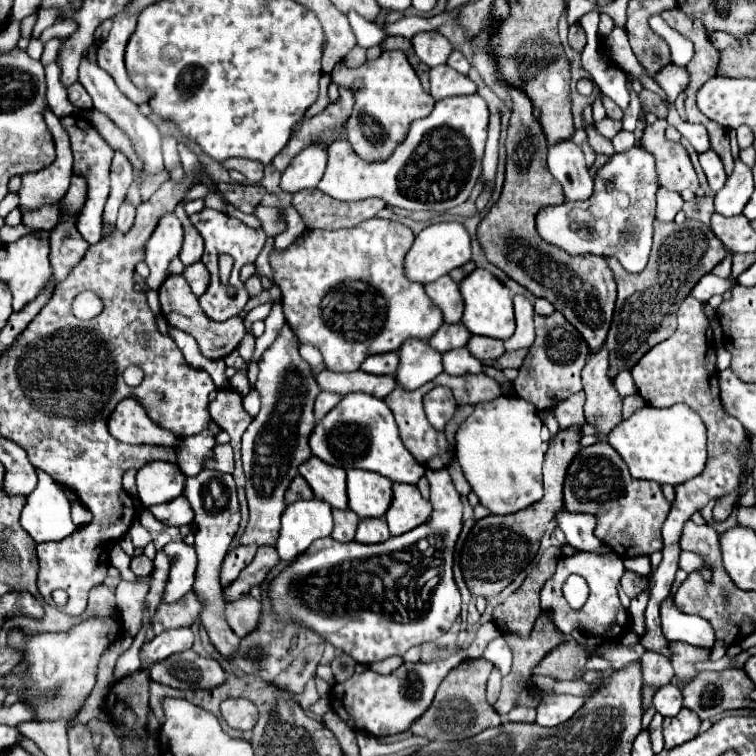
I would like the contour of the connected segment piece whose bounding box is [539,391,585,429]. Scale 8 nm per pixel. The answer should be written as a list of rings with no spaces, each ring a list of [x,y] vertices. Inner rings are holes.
[[[579,391],[575,395],[571,395],[569,399],[563,399],[563,403],[557,403],[551,409],[543,409],[539,411],[541,417],[545,415],[553,415],[557,419],[557,423],[561,425],[561,429],[573,427],[573,425],[583,425],[585,417],[583,417],[583,403],[585,403],[585,391]]]

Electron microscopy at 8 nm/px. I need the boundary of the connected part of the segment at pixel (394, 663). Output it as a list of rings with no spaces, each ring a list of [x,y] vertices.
[[[391,657],[391,659],[385,659],[385,661],[379,661],[379,663],[369,665],[369,669],[377,671],[377,673],[391,673],[391,671],[395,671],[401,663],[403,663],[401,657]]]

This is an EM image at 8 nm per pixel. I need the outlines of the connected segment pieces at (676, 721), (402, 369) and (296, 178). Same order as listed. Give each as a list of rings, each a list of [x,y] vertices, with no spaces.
[[[681,709],[679,715],[667,717],[663,721],[665,747],[671,749],[671,747],[677,747],[685,741],[691,741],[693,737],[699,735],[699,727],[701,727],[701,719],[689,709]]]
[[[407,339],[399,349],[399,367],[395,381],[403,389],[417,389],[423,383],[435,379],[443,371],[439,351],[431,349],[427,341]]]
[[[309,145],[305,147],[283,171],[281,189],[285,193],[297,193],[301,189],[317,187],[325,173],[327,165],[327,147],[325,145]]]

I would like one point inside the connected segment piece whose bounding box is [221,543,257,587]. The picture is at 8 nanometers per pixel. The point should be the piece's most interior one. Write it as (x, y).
(238, 559)

